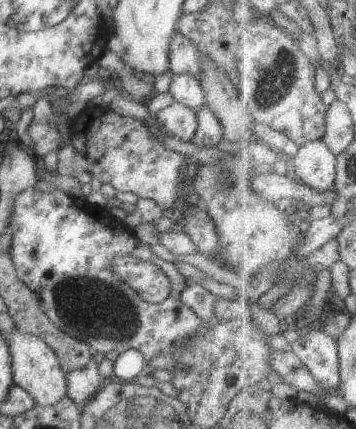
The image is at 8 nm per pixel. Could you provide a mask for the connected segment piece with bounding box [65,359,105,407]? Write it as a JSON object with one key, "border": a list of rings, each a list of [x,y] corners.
{"border":[[[90,359],[82,368],[65,373],[67,395],[81,407],[92,399],[105,381],[98,373],[98,365]]]}

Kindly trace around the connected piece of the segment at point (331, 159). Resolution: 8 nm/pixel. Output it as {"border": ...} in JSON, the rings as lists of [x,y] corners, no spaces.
{"border":[[[325,139],[309,142],[294,158],[296,176],[321,191],[336,189],[339,158]]]}

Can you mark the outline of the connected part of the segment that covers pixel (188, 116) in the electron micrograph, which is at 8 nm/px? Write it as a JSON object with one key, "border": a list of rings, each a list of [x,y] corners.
{"border":[[[172,103],[158,111],[156,116],[164,130],[173,134],[177,144],[181,141],[191,141],[197,127],[197,114],[182,103]]]}

